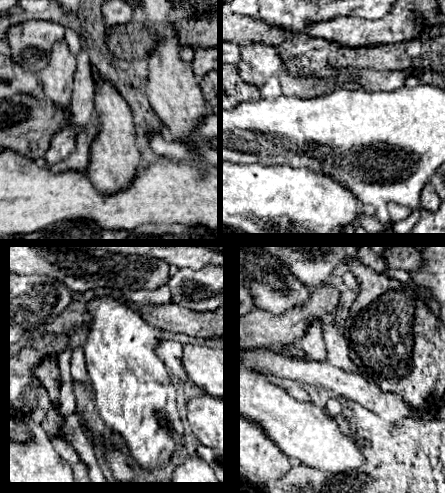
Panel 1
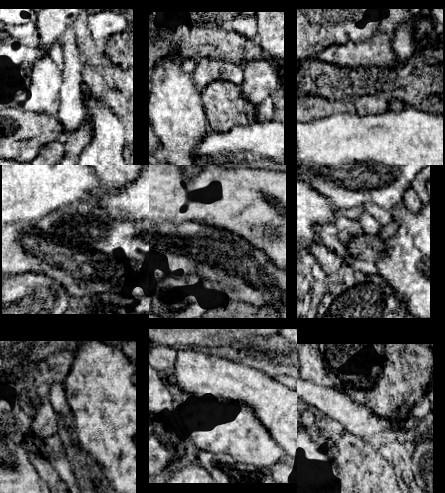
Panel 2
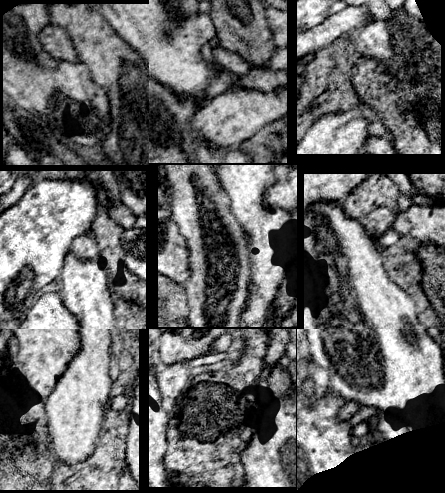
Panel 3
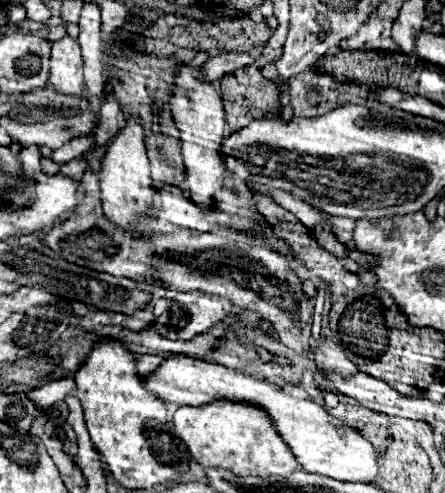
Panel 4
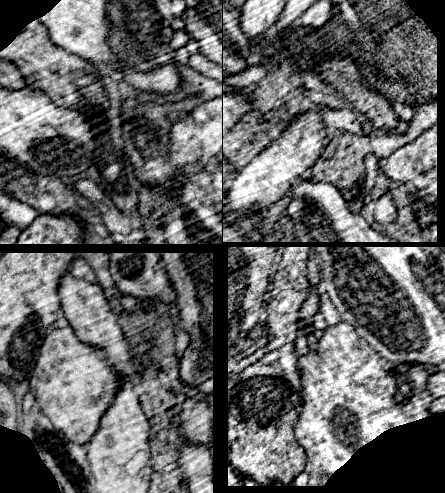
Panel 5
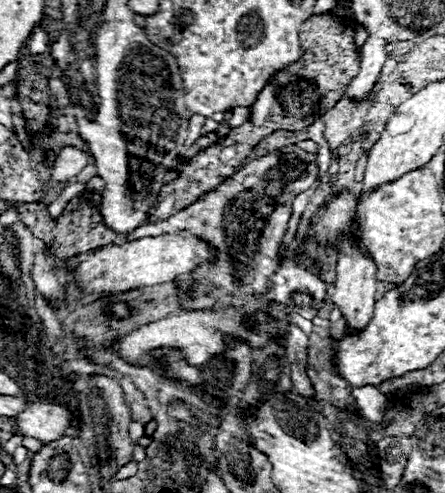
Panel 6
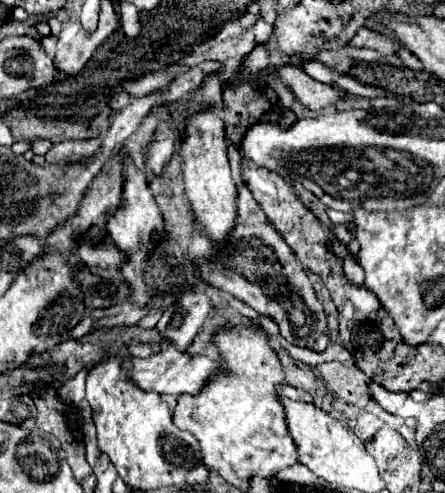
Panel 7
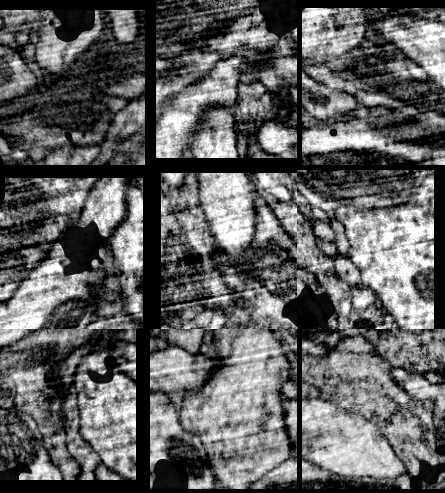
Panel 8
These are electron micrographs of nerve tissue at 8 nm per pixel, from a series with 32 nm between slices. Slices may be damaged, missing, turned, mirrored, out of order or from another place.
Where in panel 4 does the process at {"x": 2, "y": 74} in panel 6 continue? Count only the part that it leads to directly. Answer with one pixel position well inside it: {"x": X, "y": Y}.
{"x": 408, "y": 27}

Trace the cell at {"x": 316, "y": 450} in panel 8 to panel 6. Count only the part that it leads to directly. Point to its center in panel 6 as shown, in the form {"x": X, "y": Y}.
{"x": 410, "y": 137}

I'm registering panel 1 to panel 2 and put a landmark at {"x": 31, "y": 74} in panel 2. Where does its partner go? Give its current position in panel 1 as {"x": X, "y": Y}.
{"x": 49, "y": 52}

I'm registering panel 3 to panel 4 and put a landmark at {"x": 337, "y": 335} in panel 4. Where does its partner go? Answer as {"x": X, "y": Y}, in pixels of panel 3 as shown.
{"x": 193, "y": 387}

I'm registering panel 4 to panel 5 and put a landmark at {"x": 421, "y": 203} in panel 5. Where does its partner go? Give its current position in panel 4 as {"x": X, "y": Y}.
{"x": 335, "y": 60}

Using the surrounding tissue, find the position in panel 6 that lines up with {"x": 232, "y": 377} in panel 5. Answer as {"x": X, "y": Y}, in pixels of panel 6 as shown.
{"x": 306, "y": 136}

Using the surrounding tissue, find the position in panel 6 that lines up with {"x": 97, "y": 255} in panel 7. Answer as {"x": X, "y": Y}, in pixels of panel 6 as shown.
{"x": 236, "y": 374}

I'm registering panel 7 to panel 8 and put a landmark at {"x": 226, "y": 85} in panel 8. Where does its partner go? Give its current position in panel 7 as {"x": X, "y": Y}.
{"x": 214, "y": 95}

